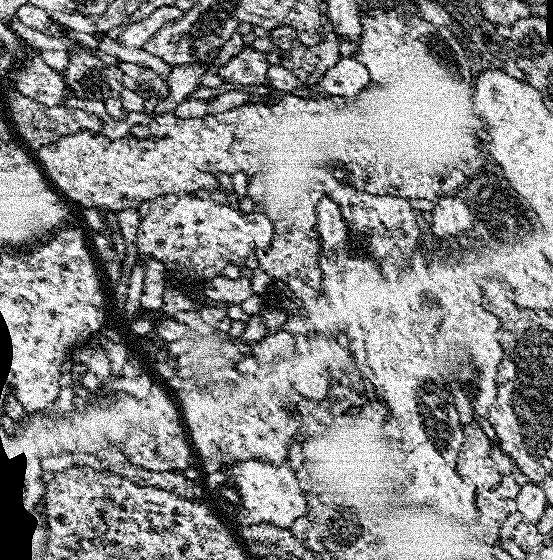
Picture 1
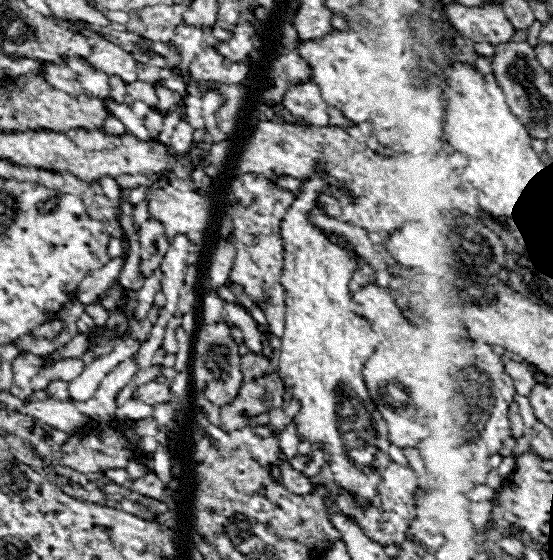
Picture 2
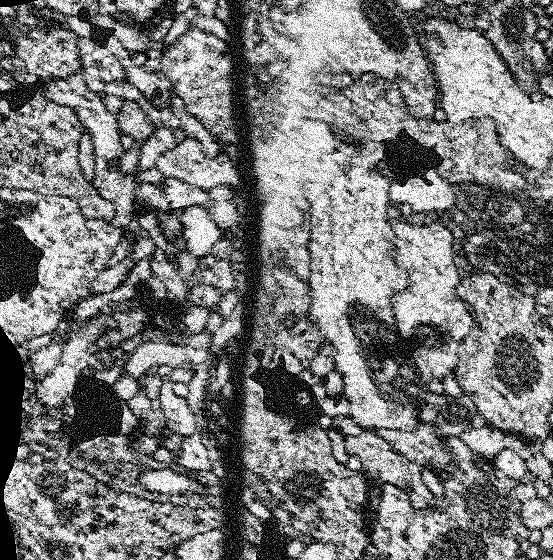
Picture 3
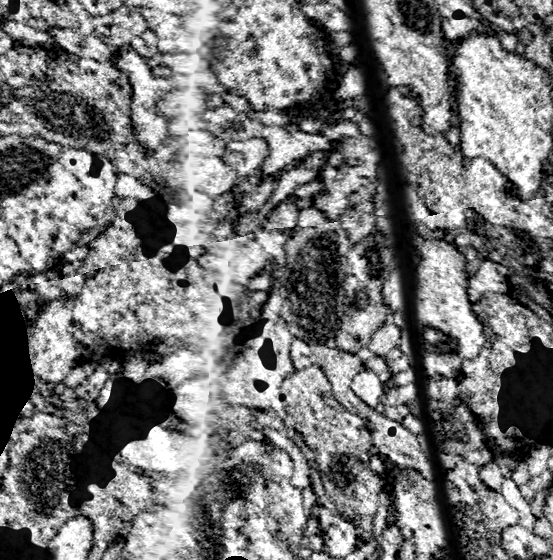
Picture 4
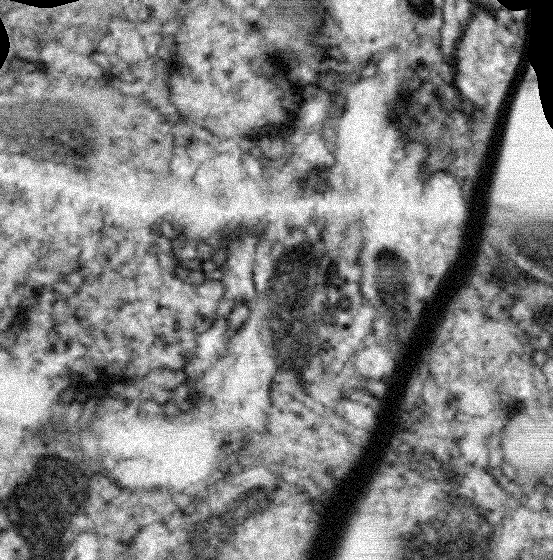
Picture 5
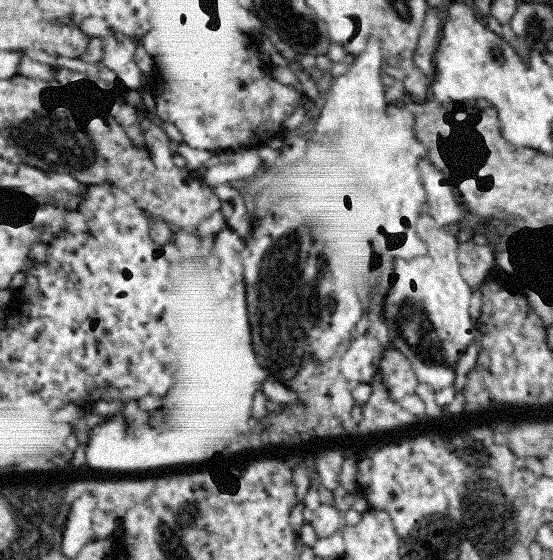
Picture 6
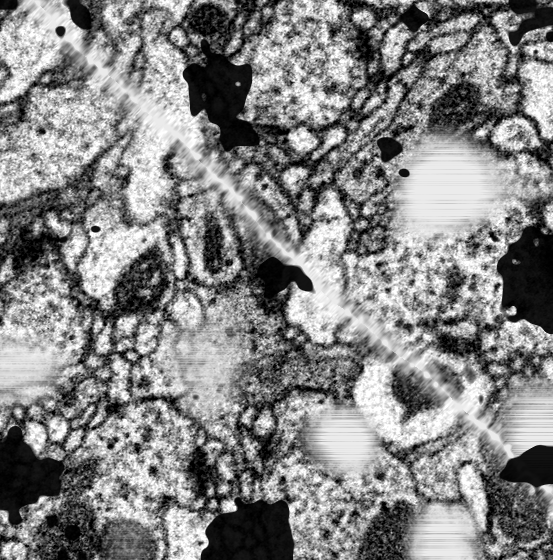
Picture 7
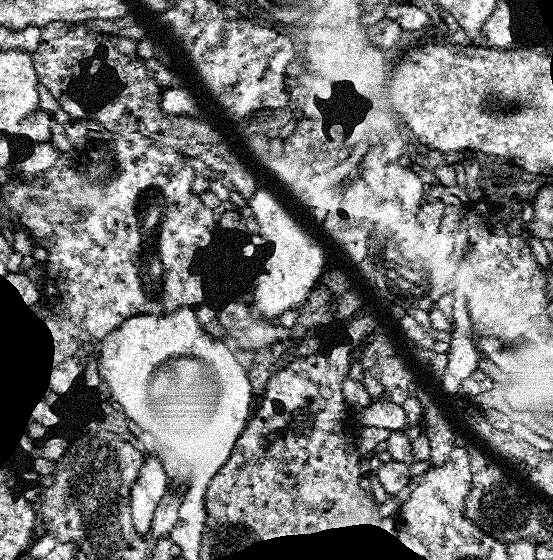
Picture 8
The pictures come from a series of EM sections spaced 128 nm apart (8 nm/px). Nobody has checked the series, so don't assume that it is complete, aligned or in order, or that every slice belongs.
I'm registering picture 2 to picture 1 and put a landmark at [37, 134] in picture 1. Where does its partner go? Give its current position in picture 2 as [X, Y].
[33, 114]

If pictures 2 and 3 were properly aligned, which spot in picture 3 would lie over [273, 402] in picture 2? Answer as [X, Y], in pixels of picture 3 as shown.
[305, 367]

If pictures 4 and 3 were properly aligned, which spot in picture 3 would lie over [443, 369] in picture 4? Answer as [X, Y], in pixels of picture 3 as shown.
[435, 351]

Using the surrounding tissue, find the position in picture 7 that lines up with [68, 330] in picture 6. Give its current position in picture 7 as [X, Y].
[492, 290]

